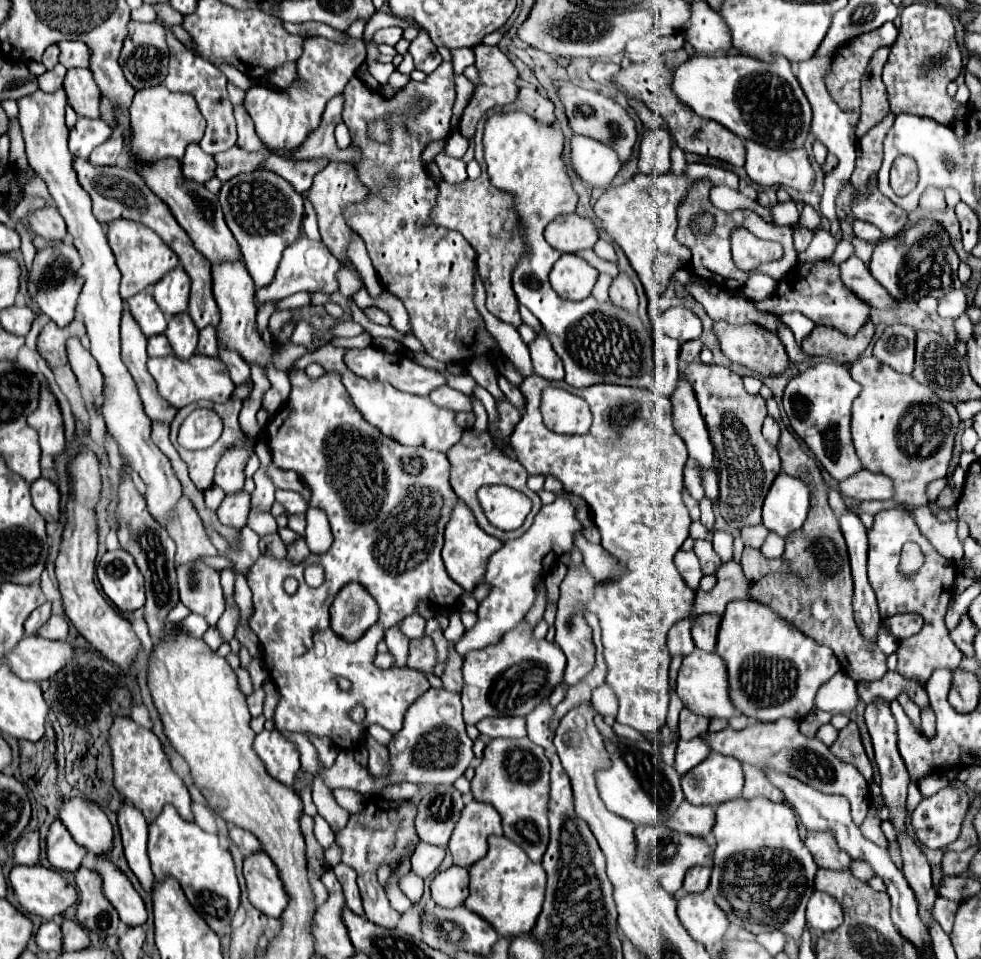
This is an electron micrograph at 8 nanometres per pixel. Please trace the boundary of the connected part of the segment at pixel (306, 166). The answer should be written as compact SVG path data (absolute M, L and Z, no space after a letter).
M271 154L267 158L267 162L263 164L263 168L269 168L269 170L277 172L279 176L283 176L301 194L301 192L305 192L305 190L311 188L313 176L321 168L325 168L327 162L329 162L327 158L317 158L317 160L309 160L309 162L289 162L287 158L279 158L279 156Z

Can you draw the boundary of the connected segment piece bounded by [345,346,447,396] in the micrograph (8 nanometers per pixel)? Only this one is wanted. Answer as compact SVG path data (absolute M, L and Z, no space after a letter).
M369 346L365 350L347 350L345 364L351 368L351 372L355 372L361 378L367 378L371 382L389 382L389 384L393 384L395 388L399 388L403 392L421 394L421 396L427 396L433 388L439 388L439 386L447 384L443 374L419 366L409 356L399 358L399 354L389 354L389 352L385 352L385 350L377 348L377 346Z

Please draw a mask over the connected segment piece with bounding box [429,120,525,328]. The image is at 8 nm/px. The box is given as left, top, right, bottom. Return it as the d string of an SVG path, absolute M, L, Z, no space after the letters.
M483 120L479 122L479 130L475 134L475 160L481 164L481 176L477 180L465 180L461 184L449 184L442 180L438 184L439 196L437 204L431 210L431 222L437 226L453 228L465 236L465 240L473 246L477 252L477 266L479 274L487 288L487 310L497 316L501 322L511 324L513 328L519 328L521 316L519 316L519 304L515 298L515 292L511 290L511 270L519 262L519 256L525 252L523 242L519 238L519 224L517 214L513 208L513 196L507 192L501 192L491 186L487 176L487 166L483 160L483 144L481 144L481 128Z

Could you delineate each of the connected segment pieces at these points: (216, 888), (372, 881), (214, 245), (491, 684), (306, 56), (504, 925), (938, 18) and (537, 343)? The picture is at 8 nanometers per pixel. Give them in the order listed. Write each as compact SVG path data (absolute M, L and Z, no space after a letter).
M167 804L159 818L149 824L149 858L155 878L175 876L189 900L189 904L205 918L205 922L217 934L225 932L231 926L231 920L239 908L239 882L235 874L235 864L229 854L219 844L217 834L201 830L195 822L179 818L177 810Z
M373 798L377 802L369 802L361 814L349 818L349 824L337 832L337 844L343 848L343 862L347 862L357 872L357 884L361 888L363 908L369 922L375 922L383 928L395 928L401 914L391 908L383 886L377 880L377 868L381 864L389 864L395 868L409 856L409 846L417 844L417 832L413 826L415 808L409 800L387 802L383 798Z
M161 160L155 162L155 166L143 166L139 168L139 174L145 178L147 186L155 190L155 194L171 208L173 216L177 222L183 226L183 230L189 234L195 250L203 254L211 264L221 264L221 262L235 262L241 260L239 254L239 244L235 242L231 230L227 228L221 212L221 204L215 194L211 194L203 184L187 180L181 176L181 164L179 160Z
M523 620L515 630L503 634L499 646L487 646L487 650L471 650L463 662L463 720L465 724L477 724L487 716L527 716L537 704L545 702L551 692L563 684L565 654L553 642L533 636L533 628Z
M343 32L345 42L335 42L323 36L309 36L303 40L303 54L297 62L297 78L291 86L287 88L271 88L265 84L253 86L247 96L245 96L245 108L255 124L255 132L257 136L263 140L265 146L269 146L271 150L283 154L283 152L291 152L293 148L297 148L313 130L315 126L319 126L321 122L321 114L325 110L325 104L335 96L341 94L345 84L355 76L355 70L359 68L359 64L365 62L365 44L361 38L351 38Z
M491 836L489 852L471 866L469 876L471 876L471 884L465 906L471 912L483 916L499 936L515 938L531 932L541 912L543 890L547 882L545 870L539 862L531 862L527 854L509 838Z
M923 4L907 6L901 12L899 36L889 50L887 66L883 66L883 84L887 86L891 112L927 116L949 126L955 120L955 108L959 104L947 96L947 84L963 70L963 56L955 40L955 26L949 12Z
M545 332L539 334L531 346L531 360L533 360L533 370L537 376L547 378L547 380L563 380L563 364L559 362L555 350L551 348Z

